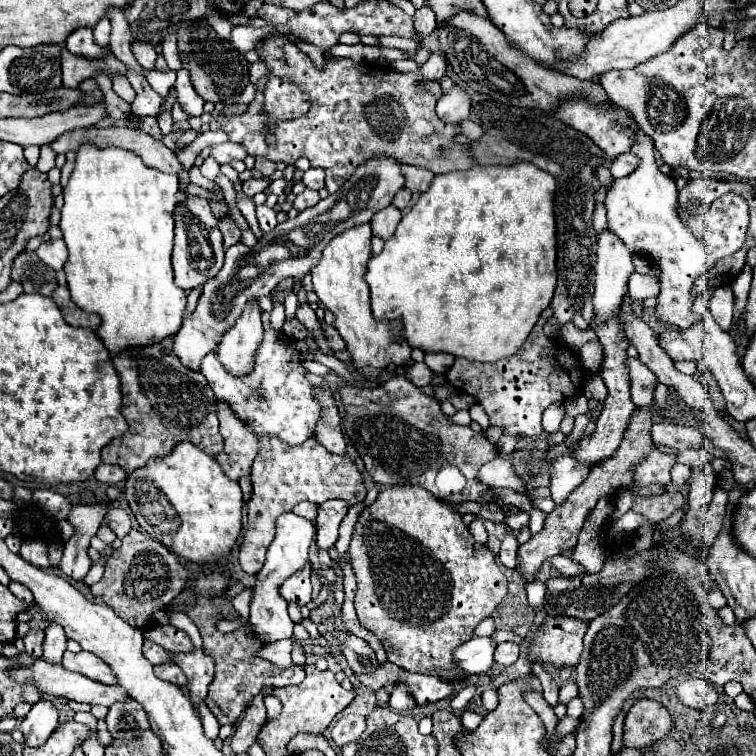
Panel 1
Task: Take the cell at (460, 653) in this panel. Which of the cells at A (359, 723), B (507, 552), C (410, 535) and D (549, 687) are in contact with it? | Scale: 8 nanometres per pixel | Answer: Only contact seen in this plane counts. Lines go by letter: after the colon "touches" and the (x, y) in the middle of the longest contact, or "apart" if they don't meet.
A: apart
B: apart
C: touches (458, 646)
D: apart

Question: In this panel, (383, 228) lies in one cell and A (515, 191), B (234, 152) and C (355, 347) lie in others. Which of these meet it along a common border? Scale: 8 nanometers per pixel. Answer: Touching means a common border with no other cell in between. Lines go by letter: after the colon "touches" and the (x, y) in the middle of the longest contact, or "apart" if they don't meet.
A: touches (395, 229)
B: apart
C: touches (371, 228)

